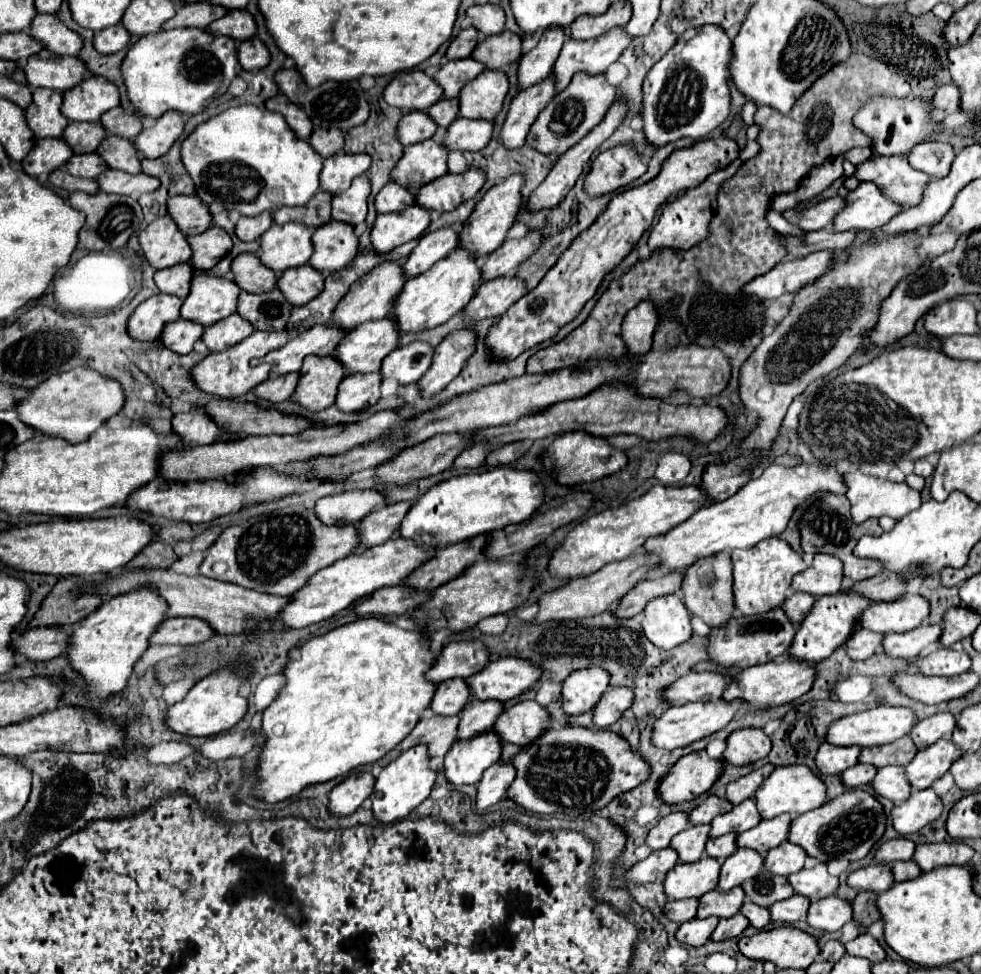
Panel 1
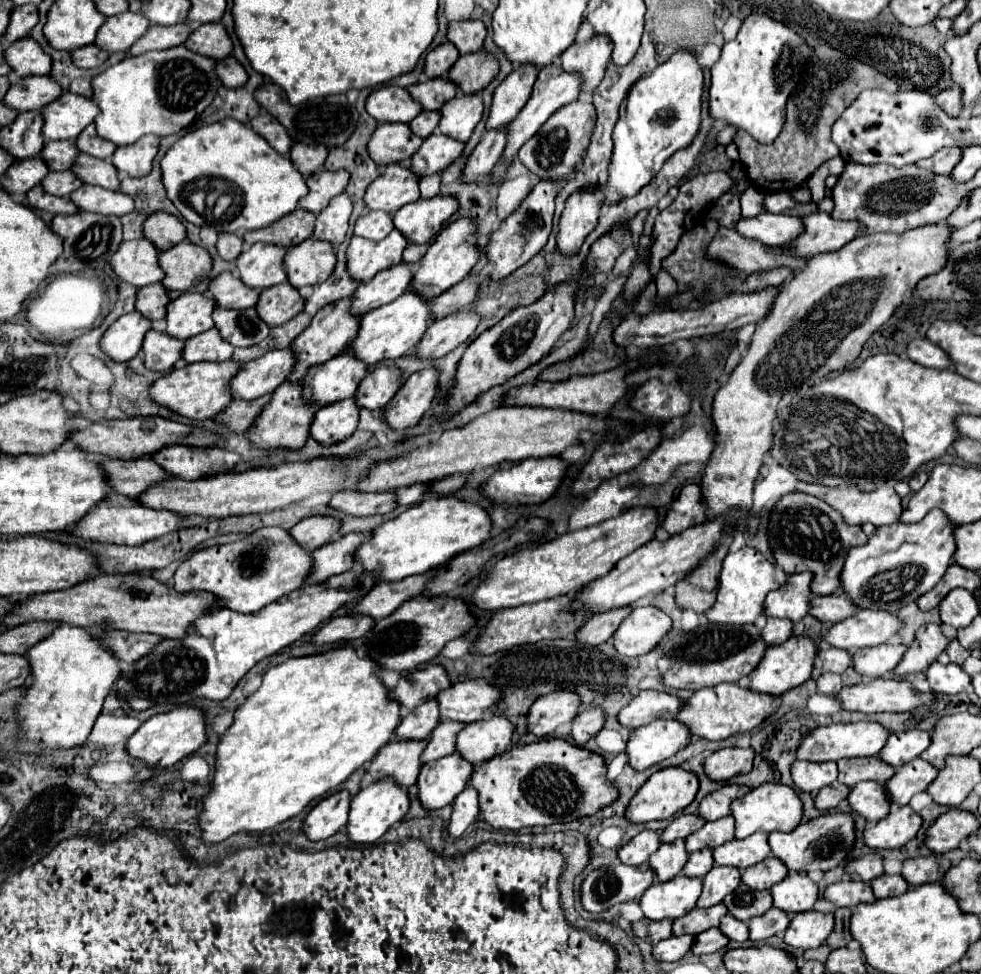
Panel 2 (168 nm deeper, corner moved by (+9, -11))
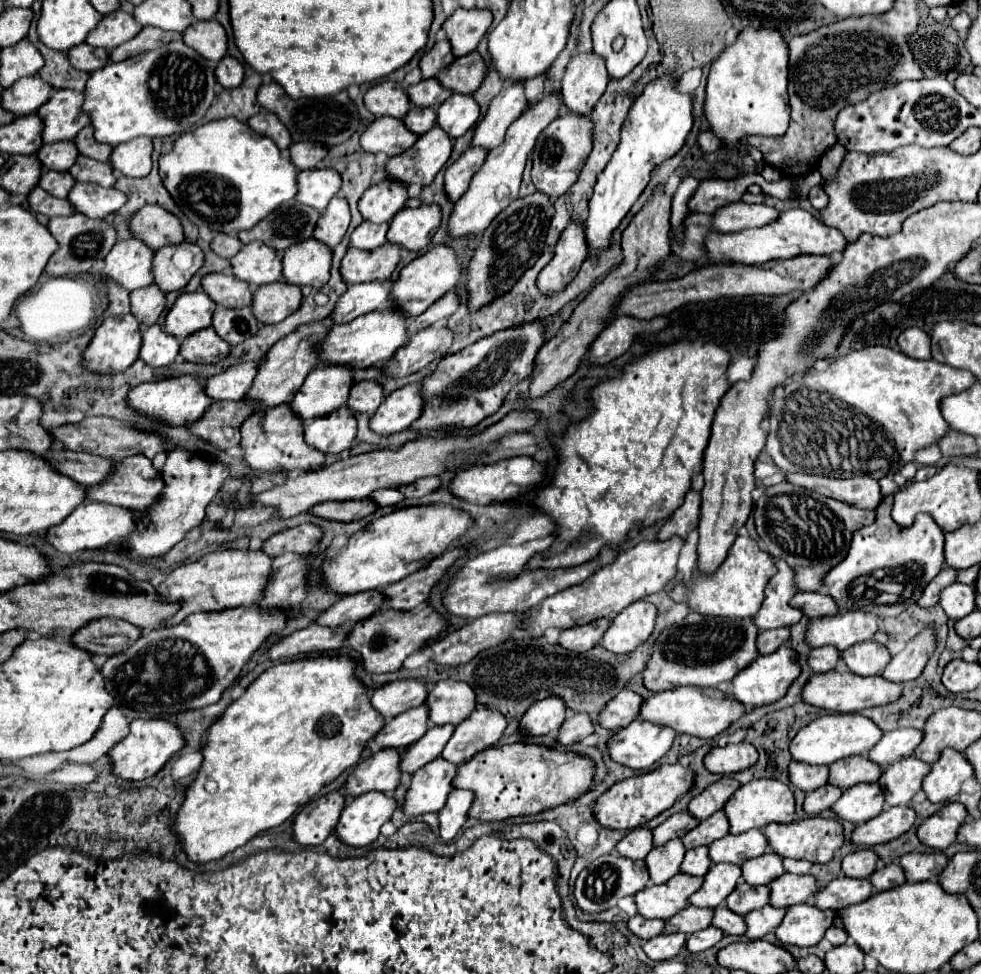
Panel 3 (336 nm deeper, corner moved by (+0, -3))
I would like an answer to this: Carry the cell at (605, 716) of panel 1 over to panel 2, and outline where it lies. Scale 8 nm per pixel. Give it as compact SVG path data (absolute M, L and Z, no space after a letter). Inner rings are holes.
M599 707L579 713L573 719L573 727L571 727L573 741L577 745L585 745L591 737L595 737L601 731L603 721L605 721L605 715L603 715L603 709L599 709Z

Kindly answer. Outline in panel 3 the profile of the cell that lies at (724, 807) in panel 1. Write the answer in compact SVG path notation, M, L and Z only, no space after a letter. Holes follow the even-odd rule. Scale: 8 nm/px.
M676 813L676 815L668 817L662 825L658 825L654 829L654 845L660 847L660 845L668 843L674 837L684 837L696 825L698 825L698 821L692 819L692 815L688 815L688 813Z

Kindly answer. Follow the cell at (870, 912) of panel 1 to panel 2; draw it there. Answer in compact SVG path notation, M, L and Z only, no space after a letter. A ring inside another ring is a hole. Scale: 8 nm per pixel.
M837 909L835 911L835 927L833 927L831 935L825 941L831 949L839 949L839 947L849 945L849 941L851 941L849 917L851 917L851 909Z

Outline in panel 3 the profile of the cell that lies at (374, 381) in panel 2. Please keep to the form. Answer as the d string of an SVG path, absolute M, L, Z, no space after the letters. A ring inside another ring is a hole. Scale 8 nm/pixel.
M360 381L360 383L352 385L346 407L352 409L354 413L374 415L374 411L382 403L382 399L384 399L384 389L378 381Z

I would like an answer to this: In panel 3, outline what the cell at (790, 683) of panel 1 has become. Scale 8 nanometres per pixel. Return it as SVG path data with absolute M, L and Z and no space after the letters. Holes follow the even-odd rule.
M676 687L670 691L660 691L658 695L650 697L642 705L642 719L672 727L676 733L686 733L702 739L712 739L724 733L734 721L738 721L746 707L744 703L736 703L734 699L726 699L724 693L716 687Z

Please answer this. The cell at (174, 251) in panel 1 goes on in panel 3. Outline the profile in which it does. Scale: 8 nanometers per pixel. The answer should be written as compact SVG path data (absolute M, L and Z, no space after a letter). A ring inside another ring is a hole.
M130 237L112 247L106 255L102 275L114 279L128 291L152 285L152 255L150 247L144 247L140 239Z

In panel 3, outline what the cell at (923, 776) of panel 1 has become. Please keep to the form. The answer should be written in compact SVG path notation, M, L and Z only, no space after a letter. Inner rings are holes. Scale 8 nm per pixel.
M916 757L888 765L878 779L880 787L886 793L886 805L908 805L910 799L922 789L922 781L924 775L928 775L928 769L930 765L922 763L922 759Z

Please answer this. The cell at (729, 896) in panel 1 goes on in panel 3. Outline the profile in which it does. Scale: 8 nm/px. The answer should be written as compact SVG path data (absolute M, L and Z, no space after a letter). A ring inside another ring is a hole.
M688 905L686 909L682 909L680 913L676 913L674 917L670 917L666 921L664 933L686 933L692 935L700 929L706 929L712 923L712 909L710 907L692 907Z

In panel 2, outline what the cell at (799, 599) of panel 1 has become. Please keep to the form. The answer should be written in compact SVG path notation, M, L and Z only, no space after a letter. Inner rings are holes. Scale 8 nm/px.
M767 619L767 625L763 627L761 635L765 645L777 645L791 637L791 629L793 629L793 623L787 623L783 619Z

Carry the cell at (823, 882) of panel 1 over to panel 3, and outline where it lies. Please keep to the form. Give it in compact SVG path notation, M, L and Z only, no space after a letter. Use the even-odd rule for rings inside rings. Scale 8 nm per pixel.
M784 873L782 877L774 879L768 887L770 887L770 905L784 909L796 903L812 901L812 897L818 893L818 885L812 875Z

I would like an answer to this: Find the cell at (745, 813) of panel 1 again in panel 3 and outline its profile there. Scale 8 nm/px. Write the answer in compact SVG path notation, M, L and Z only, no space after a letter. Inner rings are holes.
M716 811L712 817L704 819L694 827L690 833L682 837L682 843L686 849L694 849L700 845L710 845L716 839L726 837L728 831L728 817L724 817L724 811Z

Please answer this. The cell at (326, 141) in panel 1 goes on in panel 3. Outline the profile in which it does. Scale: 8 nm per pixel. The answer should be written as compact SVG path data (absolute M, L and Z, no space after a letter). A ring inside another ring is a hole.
M300 141L290 145L290 159L296 163L298 169L314 169L320 165L320 161L326 157L328 149L322 143L312 143L312 141Z

